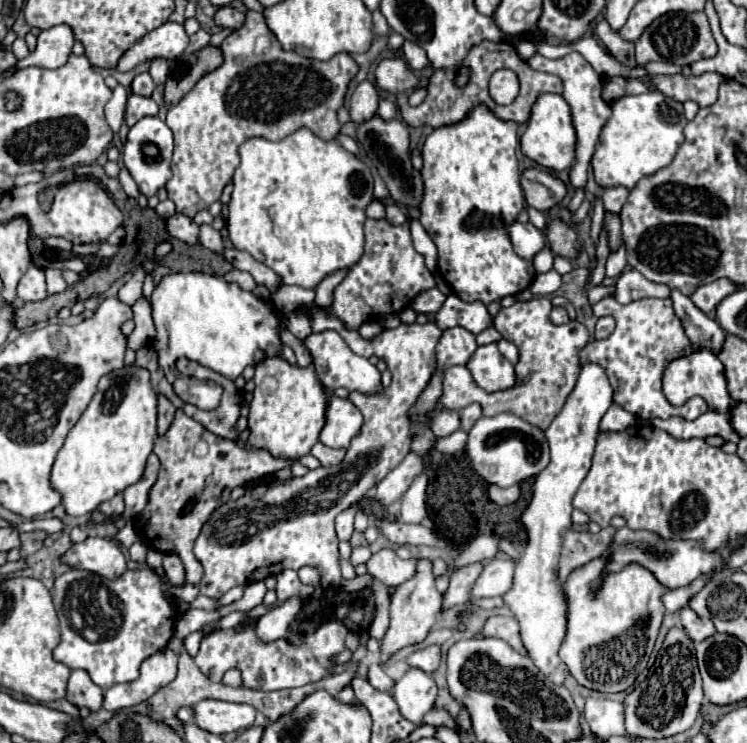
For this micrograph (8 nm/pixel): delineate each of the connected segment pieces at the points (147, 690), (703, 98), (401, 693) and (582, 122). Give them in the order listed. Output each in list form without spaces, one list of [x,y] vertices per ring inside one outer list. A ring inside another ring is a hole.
[[[165,647],[163,651],[157,651],[155,655],[151,655],[149,659],[145,659],[141,663],[139,679],[105,689],[103,709],[115,713],[119,709],[143,703],[159,687],[173,681],[175,673],[177,673],[177,653],[169,647]]]
[[[703,73],[699,77],[683,77],[683,75],[653,75],[651,83],[655,89],[665,93],[675,101],[697,101],[699,107],[713,105],[717,101],[719,85],[725,81],[721,73]]]
[[[409,669],[391,691],[401,715],[419,725],[421,719],[433,709],[437,699],[437,685],[423,669]]]
[[[569,53],[567,57],[563,59],[547,59],[543,55],[533,55],[529,59],[529,65],[537,71],[545,71],[545,73],[553,73],[557,77],[561,77],[563,81],[563,99],[569,103],[571,107],[571,119],[573,119],[573,127],[575,127],[575,133],[577,133],[577,145],[575,145],[575,163],[571,167],[571,173],[569,173],[569,183],[571,187],[575,189],[575,195],[571,199],[571,205],[569,205],[569,211],[575,213],[577,207],[581,205],[583,197],[585,197],[585,185],[587,185],[587,169],[589,169],[589,161],[591,161],[591,155],[595,151],[595,143],[599,139],[599,131],[603,127],[603,123],[609,119],[609,113],[611,113],[611,107],[609,103],[603,101],[601,93],[603,93],[603,75],[597,73],[581,53]]]

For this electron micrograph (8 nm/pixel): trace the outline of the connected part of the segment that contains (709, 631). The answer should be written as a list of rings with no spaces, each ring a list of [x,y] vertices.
[[[685,607],[685,609],[681,611],[681,623],[683,623],[687,635],[689,635],[695,643],[711,637],[711,635],[713,635],[713,629],[715,629],[715,627],[711,625],[711,621],[699,617],[699,615],[697,615],[693,609],[689,609],[689,607]]]

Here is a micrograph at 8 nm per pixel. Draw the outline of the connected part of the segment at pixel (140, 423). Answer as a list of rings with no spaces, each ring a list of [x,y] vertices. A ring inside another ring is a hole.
[[[121,367],[109,375],[103,375],[99,389],[93,395],[89,407],[83,411],[77,425],[65,439],[65,445],[57,453],[51,471],[51,487],[61,495],[61,505],[71,517],[81,517],[97,509],[103,501],[115,497],[125,487],[139,481],[145,469],[145,461],[153,451],[153,441],[157,437],[157,395],[151,389],[149,373],[139,367]]]

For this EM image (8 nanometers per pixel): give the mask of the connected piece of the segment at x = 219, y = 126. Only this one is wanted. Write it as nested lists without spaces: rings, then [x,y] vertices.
[[[247,11],[247,21],[241,29],[233,31],[223,39],[223,65],[215,71],[201,77],[201,81],[167,111],[167,125],[175,135],[175,153],[171,171],[173,177],[167,181],[165,191],[169,199],[175,203],[177,213],[195,217],[197,211],[207,209],[213,201],[217,201],[223,193],[225,183],[231,179],[233,171],[239,165],[239,145],[251,137],[265,137],[271,141],[279,141],[285,135],[297,131],[299,127],[307,127],[311,131],[319,131],[321,121],[325,117],[325,141],[337,139],[341,131],[341,123],[337,119],[337,111],[343,107],[347,87],[351,79],[357,75],[359,65],[349,53],[337,53],[329,61],[315,61],[297,55],[295,51],[285,51],[279,45],[271,45],[263,55],[255,53],[255,39],[265,35],[267,25],[259,11]]]

